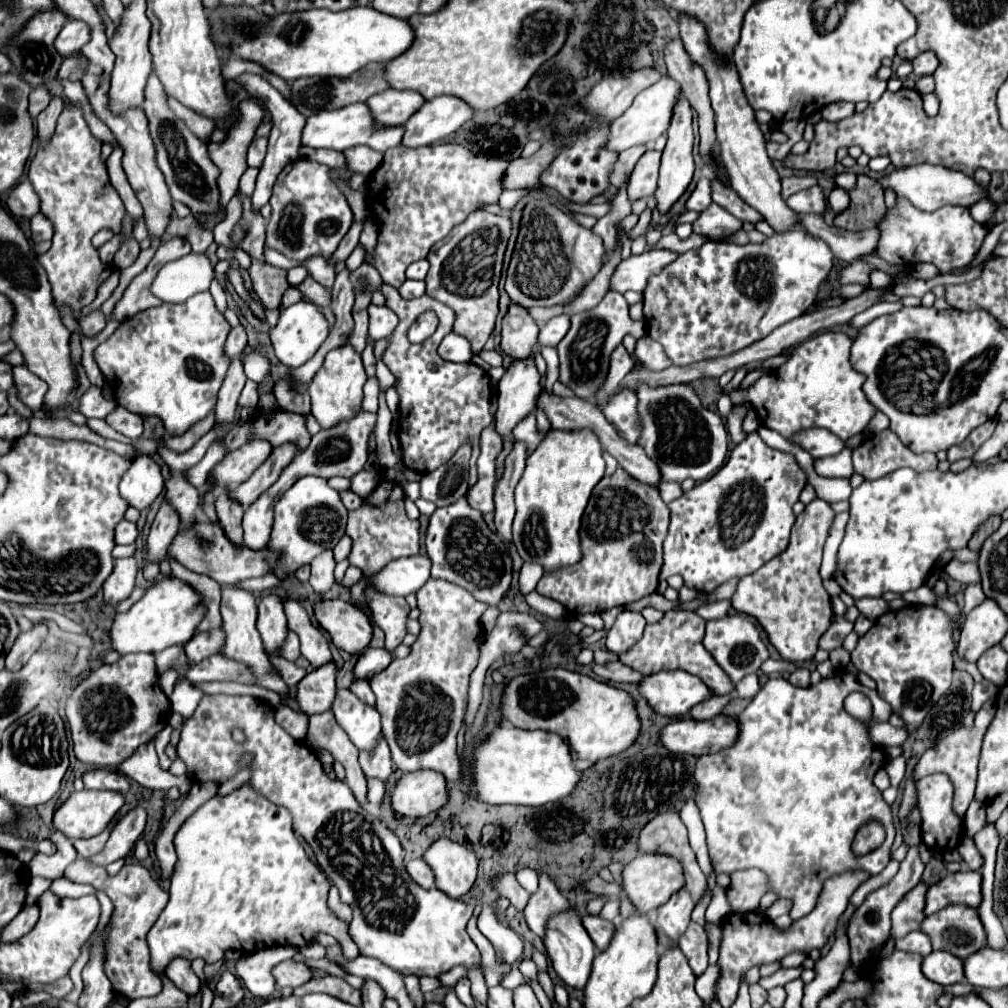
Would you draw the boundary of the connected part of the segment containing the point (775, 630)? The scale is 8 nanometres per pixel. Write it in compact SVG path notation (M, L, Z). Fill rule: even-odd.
M819 497L813 499L795 521L789 547L779 553L779 557L763 565L763 569L757 569L755 573L743 577L737 585L735 595L731 597L733 609L755 617L767 631L771 645L785 661L791 663L807 661L815 655L817 641L833 619L831 597L825 591L819 575L823 545L833 517L835 513L827 501Z

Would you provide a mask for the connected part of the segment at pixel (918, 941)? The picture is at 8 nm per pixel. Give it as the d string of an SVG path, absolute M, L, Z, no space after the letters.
M911 931L907 937L899 939L895 943L899 951L909 951L909 953L919 953L921 957L931 953L931 941L923 931Z

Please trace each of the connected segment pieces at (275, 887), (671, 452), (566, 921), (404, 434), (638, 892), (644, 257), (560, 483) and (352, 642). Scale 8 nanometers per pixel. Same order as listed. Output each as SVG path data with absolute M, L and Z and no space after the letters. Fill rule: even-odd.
M249 785L233 791L227 797L213 797L201 805L175 835L177 865L171 877L169 903L157 923L147 933L151 947L151 969L165 975L169 961L175 957L209 957L209 963L223 959L223 951L259 951L273 945L305 947L315 933L323 931L335 935L343 947L345 957L357 957L359 947L349 937L349 923L339 919L327 907L327 893L331 881L325 873L309 861L301 841L291 829L291 815L287 809L265 801Z
M679 383L655 389L641 385L637 397L637 413L641 419L641 437L637 445L659 465L661 481L703 481L719 471L727 457L727 431L721 417L701 405L691 385Z
M573 905L569 909L565 909L563 913L555 913L555 917L547 919L543 943L545 943L547 955L551 957L551 963L557 971L557 975L563 979L563 983L571 985L575 989L583 989L587 983L587 977L591 973L591 963L595 957L595 945L591 945L591 937L587 937L587 931L583 929L583 921L577 915Z
M387 283L381 285L381 293L387 299L387 307L393 309L393 313L399 317L397 329L391 333L391 343L387 351L383 353L385 365L391 369L391 373L397 377L399 385L399 441L403 447L403 463L414 471L431 472L447 463L459 445L465 439L471 439L473 443L473 455L471 455L471 477L469 483L473 485L477 481L477 457L479 457L479 435L481 431L491 425L493 417L489 413L489 397L491 397L491 385L489 375L481 367L473 363L449 363L437 355L437 347L447 333L453 331L455 323L455 311L451 311L447 305L423 295L413 301L405 301L399 291ZM425 311L435 311L439 317L437 331L423 343L409 343L405 333L409 325Z
M643 853L643 855L637 855L623 869L623 891L631 899L631 903L635 905L635 909L639 913L651 913L651 911L655 911L657 907L667 903L673 893L677 893L683 887L685 887L683 869L681 869L679 861L675 861L673 857L667 857L667 855Z
M665 249L645 251L641 255L631 255L629 259L623 259L615 267L615 271L611 275L609 291L617 291L617 293L637 291L637 293L641 293L647 285L647 279L651 275L661 273L661 269L675 259L677 259L677 253L665 251Z
M551 429L543 443L527 457L525 473L514 491L513 545L525 563L539 563L547 573L581 561L579 527L593 487L603 477L601 445L589 431Z
M323 599L315 603L315 617L331 635L333 645L347 653L363 653L373 637L369 615L363 607L353 603L341 599Z

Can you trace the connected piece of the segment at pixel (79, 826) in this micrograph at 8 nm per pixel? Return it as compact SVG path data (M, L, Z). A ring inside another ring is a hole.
M75 791L55 811L53 823L69 839L95 837L113 821L125 803L123 793L115 791Z

